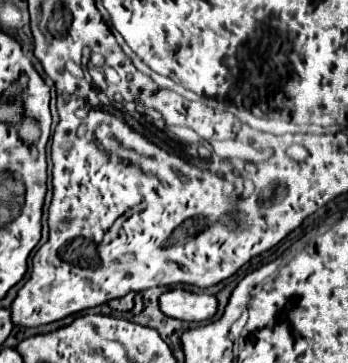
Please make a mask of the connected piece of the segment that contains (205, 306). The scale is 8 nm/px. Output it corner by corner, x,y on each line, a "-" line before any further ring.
173,288
161,294
159,308
165,316
175,320
203,322
215,316
217,300
205,292
187,292
183,288

